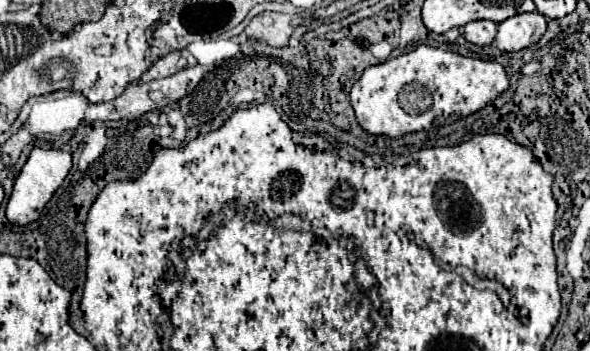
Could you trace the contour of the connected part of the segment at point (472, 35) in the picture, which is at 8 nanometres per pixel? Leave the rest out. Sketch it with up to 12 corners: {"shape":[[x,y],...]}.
{"shape":[[469,22],[463,28],[467,42],[487,46],[497,34],[497,24]]}

